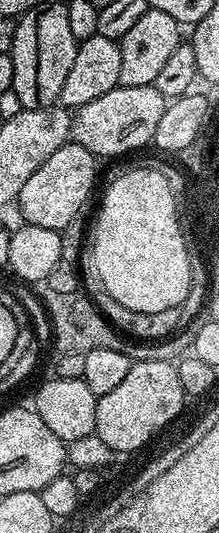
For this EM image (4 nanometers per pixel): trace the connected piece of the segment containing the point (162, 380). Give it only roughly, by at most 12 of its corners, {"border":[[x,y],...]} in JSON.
{"border":[[130,365],[97,399],[95,435],[116,454],[148,443],[182,410],[179,369]]}

